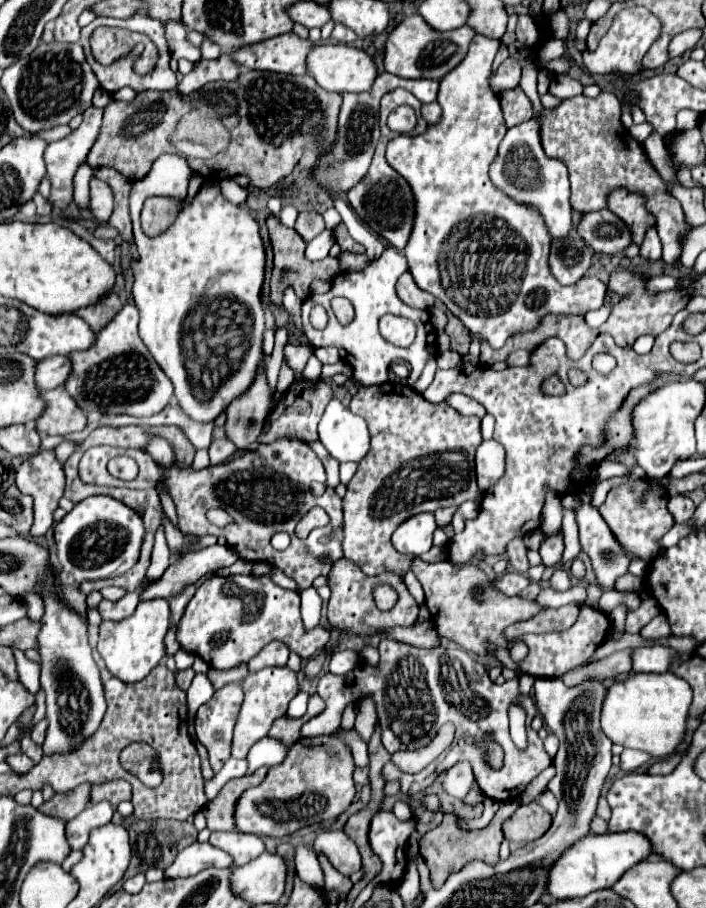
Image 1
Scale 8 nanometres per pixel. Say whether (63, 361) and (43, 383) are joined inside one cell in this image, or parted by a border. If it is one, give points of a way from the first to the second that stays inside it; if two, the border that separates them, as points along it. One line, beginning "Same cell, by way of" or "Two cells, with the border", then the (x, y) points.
Same cell, by way of (46, 371)

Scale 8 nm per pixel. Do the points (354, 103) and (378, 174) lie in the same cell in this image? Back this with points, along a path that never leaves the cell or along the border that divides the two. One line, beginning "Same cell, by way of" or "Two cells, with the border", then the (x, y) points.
Two cells, with the border (347, 194), (368, 173), (376, 146), (380, 141), (379, 113), (381, 99), (388, 92), (400, 87), (412, 93), (423, 105)

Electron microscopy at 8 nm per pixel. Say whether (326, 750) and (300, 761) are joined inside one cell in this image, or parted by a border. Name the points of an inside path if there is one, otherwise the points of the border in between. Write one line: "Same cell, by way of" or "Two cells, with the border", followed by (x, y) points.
Same cell, by way of (311, 754)

